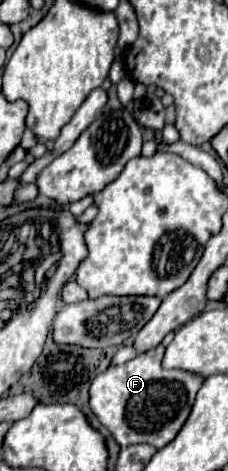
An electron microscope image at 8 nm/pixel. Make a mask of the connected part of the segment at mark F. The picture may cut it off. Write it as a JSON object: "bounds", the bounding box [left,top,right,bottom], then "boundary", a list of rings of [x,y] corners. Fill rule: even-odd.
{"bounds":[90,344,204,448],"boundary":[[[160,344],[124,366],[110,366],[98,374],[90,386],[90,408],[98,420],[108,426],[120,446],[148,442],[156,448],[164,448],[180,432],[182,424],[190,416],[196,392],[200,390],[204,376],[186,370],[162,368],[166,346]]]}

